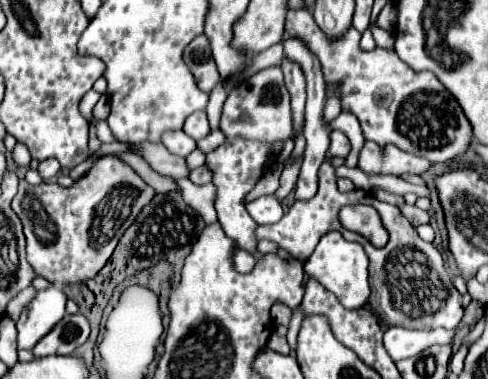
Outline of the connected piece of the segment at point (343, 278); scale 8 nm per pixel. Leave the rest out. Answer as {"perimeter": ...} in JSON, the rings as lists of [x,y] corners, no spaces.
{"perimeter":[[[327,232],[321,238],[315,252],[305,262],[305,272],[307,276],[315,276],[319,282],[323,282],[323,286],[333,292],[349,310],[359,310],[367,306],[367,298],[371,298],[367,252],[363,252],[363,246],[359,242],[349,242],[339,232]]]}

